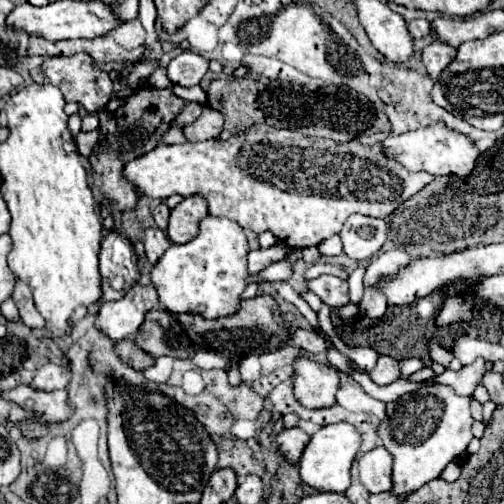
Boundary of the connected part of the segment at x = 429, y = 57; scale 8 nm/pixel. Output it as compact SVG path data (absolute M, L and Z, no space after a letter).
M436 41L424 49L422 61L424 61L432 81L438 81L440 73L452 63L452 57L456 57L456 49L452 49L450 45L440 45L440 41Z

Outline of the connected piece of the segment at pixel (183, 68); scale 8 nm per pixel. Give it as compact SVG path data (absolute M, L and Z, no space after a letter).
M182 51L178 57L174 57L166 65L166 71L172 83L182 85L182 87L194 87L208 73L208 63L210 61L198 53Z

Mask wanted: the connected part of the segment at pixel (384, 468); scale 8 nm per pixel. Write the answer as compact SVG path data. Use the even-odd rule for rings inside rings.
M376 447L358 461L360 481L370 493L384 493L392 489L392 455L384 447Z

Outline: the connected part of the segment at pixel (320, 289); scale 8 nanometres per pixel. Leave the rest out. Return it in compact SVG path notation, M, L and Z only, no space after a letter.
M322 275L308 283L308 289L314 291L326 305L340 307L350 301L348 297L348 283L334 275Z

